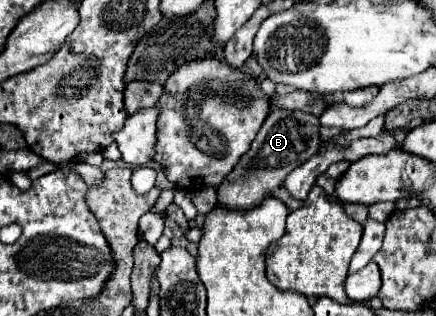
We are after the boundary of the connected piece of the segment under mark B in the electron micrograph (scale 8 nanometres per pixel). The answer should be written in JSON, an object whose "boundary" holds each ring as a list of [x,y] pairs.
{"boundary":[[[273,110],[265,118],[257,138],[251,142],[249,152],[241,156],[237,166],[225,176],[217,190],[217,204],[227,210],[251,210],[259,206],[271,192],[283,184],[285,176],[317,154],[321,146],[319,138],[319,118],[305,112],[291,112],[291,110]]]}

